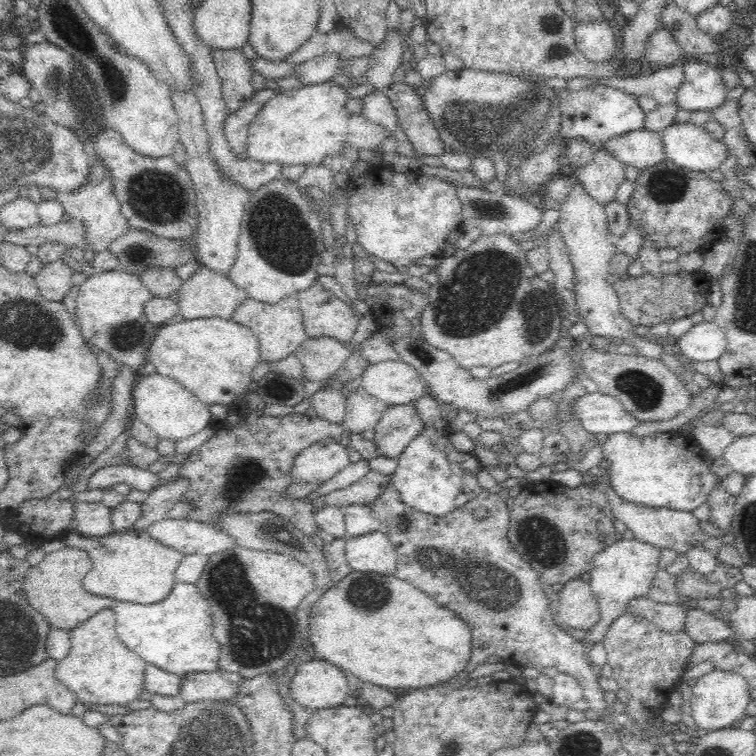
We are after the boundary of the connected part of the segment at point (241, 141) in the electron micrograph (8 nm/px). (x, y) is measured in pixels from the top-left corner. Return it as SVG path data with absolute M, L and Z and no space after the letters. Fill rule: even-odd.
M278 86L274 89L262 89L255 91L254 96L242 103L242 106L229 113L226 122L224 122L224 135L238 159L250 160L247 156L247 138L249 124L256 118L261 107L274 95L277 95L282 89Z

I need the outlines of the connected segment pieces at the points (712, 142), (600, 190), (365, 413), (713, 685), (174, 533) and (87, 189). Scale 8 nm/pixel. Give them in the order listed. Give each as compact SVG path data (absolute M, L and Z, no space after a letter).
M688 121L672 123L659 133L668 161L686 170L709 175L718 171L730 153L723 142L715 140L703 127Z
M602 148L592 154L592 160L584 167L574 169L573 175L590 197L604 206L615 200L620 184L626 180L625 170L625 164Z
M361 386L346 397L346 412L343 418L345 432L355 437L365 430L370 432L376 428L380 417L387 410L387 405L378 402L370 396Z
M714 670L697 678L696 681L698 682L692 684L690 688L692 693L690 707L691 716L698 727L699 734L732 728L745 719L746 706L748 706L751 697L746 680L740 674Z
M167 516L152 523L146 531L154 540L183 555L199 554L210 558L213 554L236 546L229 534L194 519L174 519Z
M87 148L87 154L90 156L91 172L89 180L79 189L70 193L61 193L57 196L57 201L64 208L65 214L70 219L76 219L83 224L86 231L86 243L95 254L107 251L110 244L121 238L130 228L116 195L114 195L114 183L112 183L112 174L102 161Z

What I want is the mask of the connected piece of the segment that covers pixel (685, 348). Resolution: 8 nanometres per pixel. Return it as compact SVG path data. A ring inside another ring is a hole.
M702 321L673 342L673 349L684 354L689 362L712 362L726 352L727 338L713 321Z

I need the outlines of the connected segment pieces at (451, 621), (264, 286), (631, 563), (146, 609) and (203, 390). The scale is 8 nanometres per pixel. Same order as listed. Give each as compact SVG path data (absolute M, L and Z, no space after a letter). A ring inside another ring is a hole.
M350 571L340 582L331 586L311 607L309 615L309 642L312 650L319 659L326 660L329 664L336 666L342 672L348 675L354 683L370 683L384 688L388 691L395 691L396 689L405 689L407 691L414 689L430 688L430 686L438 686L444 682L452 681L452 678L466 670L470 658L472 658L472 630L471 628L451 610L447 608L440 608L439 605L430 595L422 592L414 585L398 579L398 577L384 576L378 573L371 572L356 572Z
M279 178L254 191L252 198L246 204L246 212L240 227L240 238L238 238L238 256L229 272L229 279L242 289L246 296L273 305L281 298L288 295L297 296L301 290L310 288L319 277L316 268L320 264L320 254L325 250L323 230L317 212L311 207L308 198L303 198L296 183Z
M636 538L616 539L595 554L589 583L598 601L600 616L598 622L587 631L586 639L582 641L587 651L596 642L603 641L614 619L627 612L626 605L633 598L648 596L652 579L659 569L656 565L661 554L661 549L640 542Z
M174 583L170 594L152 606L116 604L116 632L124 645L146 665L156 666L181 678L192 673L218 670L220 645L213 635L212 610L196 586Z
M198 318L157 327L146 354L155 372L182 383L204 404L228 406L251 381L252 370L261 360L259 342L250 327L222 318Z

